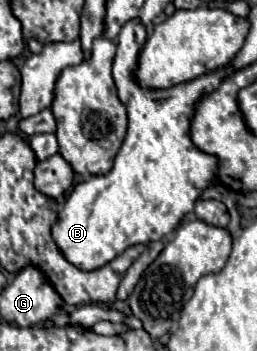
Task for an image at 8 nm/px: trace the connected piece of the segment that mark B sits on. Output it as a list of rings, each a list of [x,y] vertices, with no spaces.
[[[132,20],[118,34],[114,56],[114,82],[118,98],[128,112],[128,132],[116,154],[116,166],[102,176],[76,184],[52,226],[52,238],[64,258],[80,270],[98,270],[132,244],[148,244],[174,232],[204,188],[216,182],[216,158],[200,152],[190,140],[190,118],[200,92],[220,86],[230,68],[204,74],[168,90],[148,90],[132,82],[138,52],[146,42],[146,28]]]

